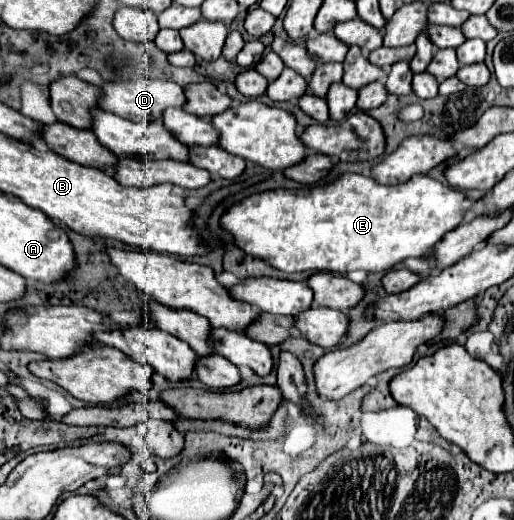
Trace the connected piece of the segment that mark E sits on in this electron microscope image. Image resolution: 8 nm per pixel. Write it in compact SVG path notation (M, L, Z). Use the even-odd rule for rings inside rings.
M344 173L338 181L330 185L302 187L302 189L274 189L252 195L242 203L232 205L222 215L222 227L228 229L236 245L248 255L270 261L272 267L284 273L298 271L328 271L328 273L348 273L354 269L390 271L394 265L408 257L424 257L434 245L464 221L468 211L466 195L452 189L428 175L416 175L400 185L378 185L372 177L362 177L356 173Z

